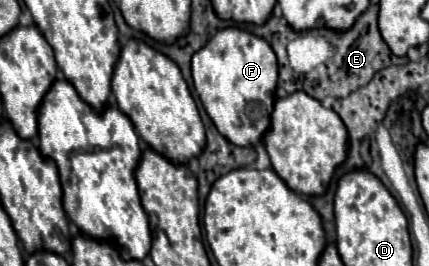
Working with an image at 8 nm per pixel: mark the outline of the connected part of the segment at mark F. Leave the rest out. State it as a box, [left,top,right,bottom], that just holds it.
[192,28,278,146]

